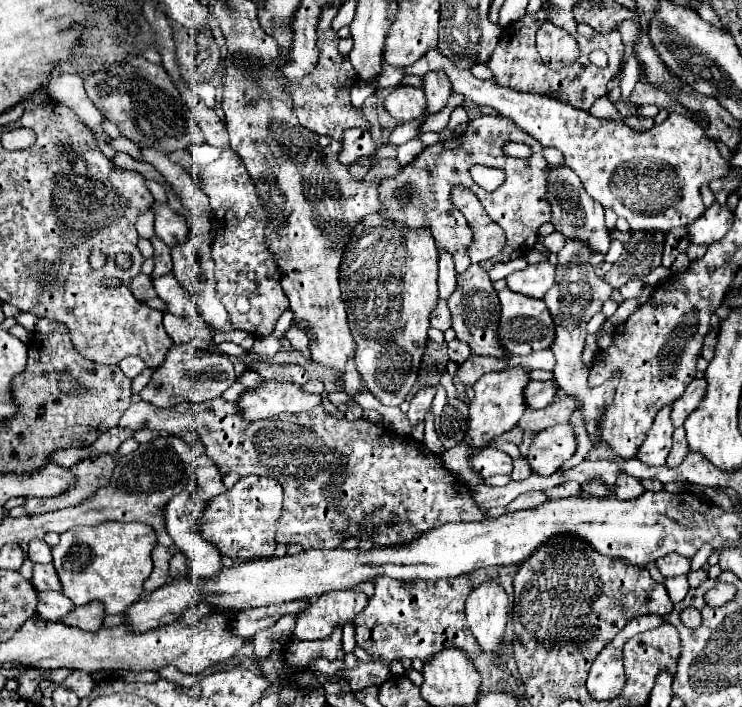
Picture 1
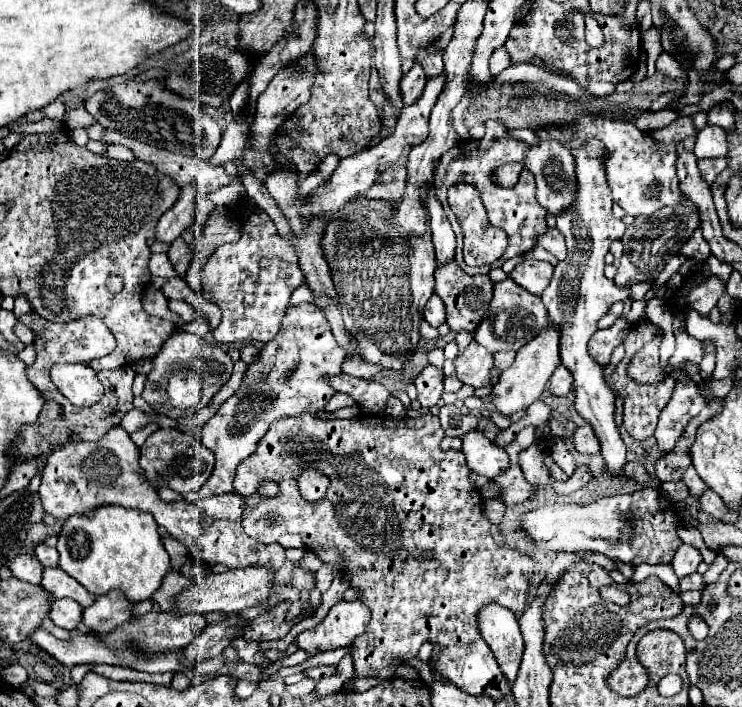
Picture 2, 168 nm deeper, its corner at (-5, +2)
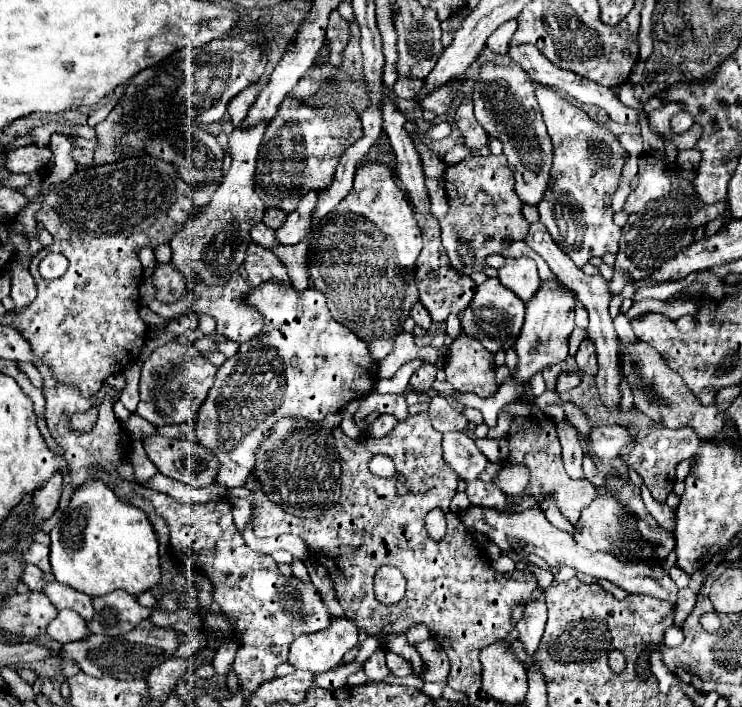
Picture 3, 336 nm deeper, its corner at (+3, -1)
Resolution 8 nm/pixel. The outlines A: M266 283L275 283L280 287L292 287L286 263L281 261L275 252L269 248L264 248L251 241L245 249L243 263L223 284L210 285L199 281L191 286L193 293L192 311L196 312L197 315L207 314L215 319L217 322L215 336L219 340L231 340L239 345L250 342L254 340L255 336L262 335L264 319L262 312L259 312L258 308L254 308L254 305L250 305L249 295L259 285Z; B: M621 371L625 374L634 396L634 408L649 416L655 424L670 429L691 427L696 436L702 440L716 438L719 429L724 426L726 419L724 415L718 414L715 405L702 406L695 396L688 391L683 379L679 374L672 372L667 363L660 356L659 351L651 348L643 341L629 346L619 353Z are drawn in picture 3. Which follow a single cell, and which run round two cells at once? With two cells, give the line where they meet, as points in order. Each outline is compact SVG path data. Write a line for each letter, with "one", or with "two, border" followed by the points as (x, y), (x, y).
A: one
B: one

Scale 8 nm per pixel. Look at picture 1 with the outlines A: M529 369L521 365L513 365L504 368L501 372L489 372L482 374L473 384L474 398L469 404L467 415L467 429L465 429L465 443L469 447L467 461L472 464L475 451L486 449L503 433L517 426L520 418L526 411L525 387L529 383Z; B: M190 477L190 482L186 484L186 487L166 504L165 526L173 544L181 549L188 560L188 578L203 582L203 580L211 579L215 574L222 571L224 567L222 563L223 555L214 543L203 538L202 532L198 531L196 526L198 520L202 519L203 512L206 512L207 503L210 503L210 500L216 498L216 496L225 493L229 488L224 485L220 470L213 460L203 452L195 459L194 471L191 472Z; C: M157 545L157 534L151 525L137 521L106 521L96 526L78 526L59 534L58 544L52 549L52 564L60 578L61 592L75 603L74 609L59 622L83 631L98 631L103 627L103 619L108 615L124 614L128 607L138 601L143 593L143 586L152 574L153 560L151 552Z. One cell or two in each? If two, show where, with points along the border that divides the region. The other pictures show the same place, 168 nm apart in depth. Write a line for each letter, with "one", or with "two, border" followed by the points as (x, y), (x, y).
A: one
B: one
C: two, border (74, 606), (83, 605), (95, 600), (103, 606), (106, 615)

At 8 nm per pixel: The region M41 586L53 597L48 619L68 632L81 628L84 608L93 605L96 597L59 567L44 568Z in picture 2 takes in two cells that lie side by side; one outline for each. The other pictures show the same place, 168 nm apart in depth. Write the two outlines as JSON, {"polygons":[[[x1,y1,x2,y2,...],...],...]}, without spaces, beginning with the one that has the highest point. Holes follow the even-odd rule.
{"polygons":[[[59,567,44,568,41,586,52,595,53,599,70,598,84,608,93,605,96,601,94,595,87,592,83,585]],[[53,599,48,619,56,627,71,632,82,627,83,611,84,607,73,599]]]}

